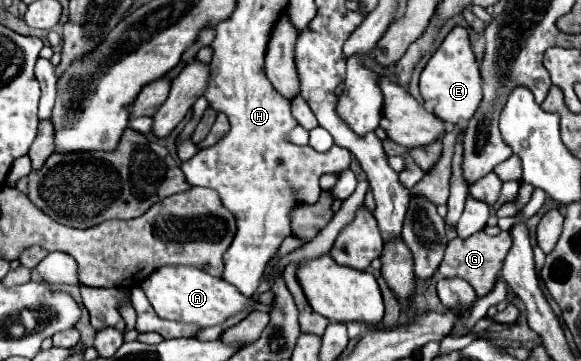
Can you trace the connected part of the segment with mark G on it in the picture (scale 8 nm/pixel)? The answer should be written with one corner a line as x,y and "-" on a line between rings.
480,231
472,237
468,237
468,239
456,237
446,245
446,255
444,255
444,261
440,263
438,273
446,279
458,277
458,279
468,281
474,287
476,295
484,297
492,291
496,275
502,269
502,261
504,261
506,253
510,250
510,245
512,245
512,239
508,231
502,231
497,236
489,236
484,231

